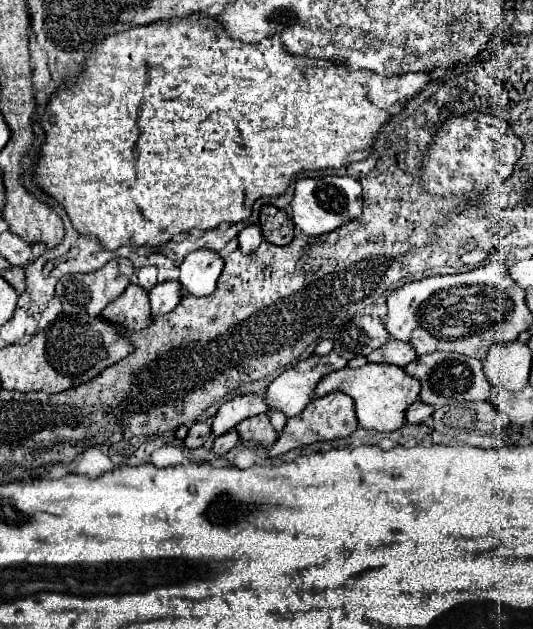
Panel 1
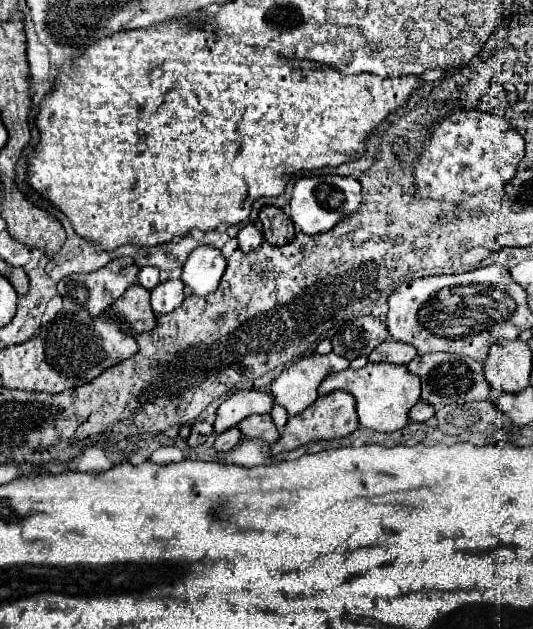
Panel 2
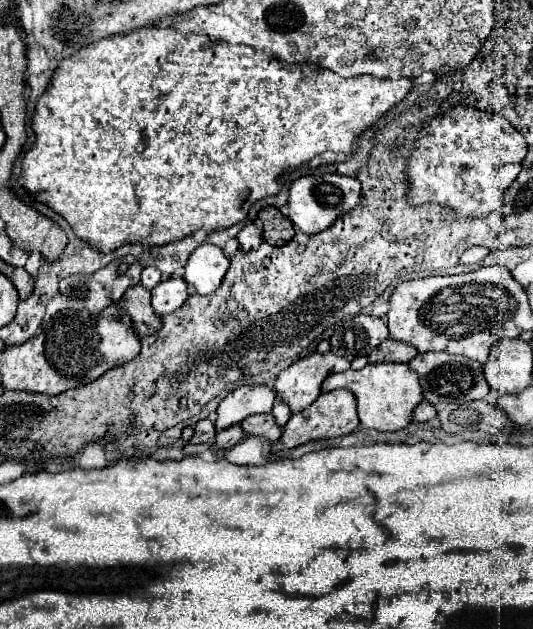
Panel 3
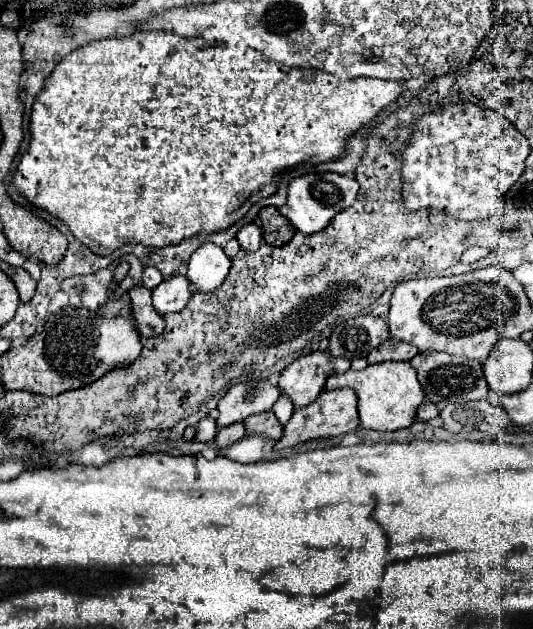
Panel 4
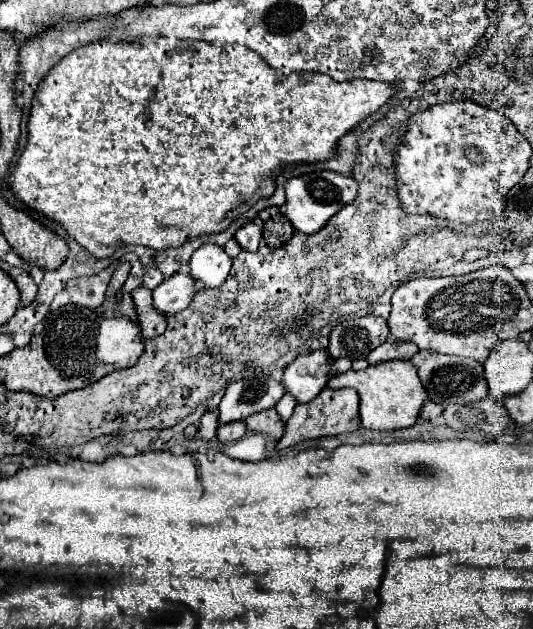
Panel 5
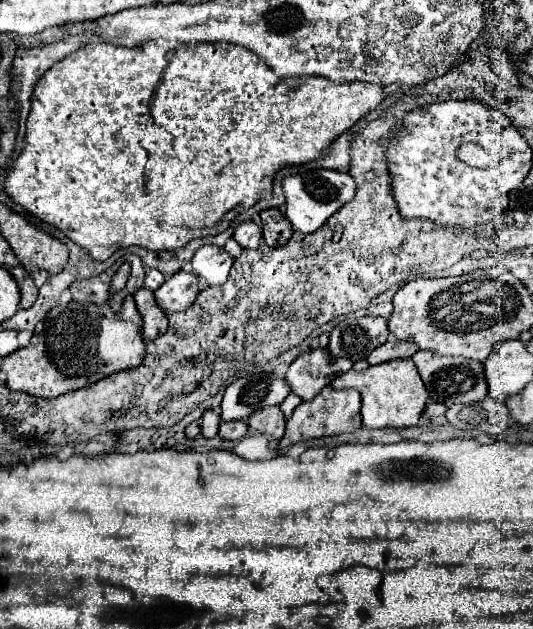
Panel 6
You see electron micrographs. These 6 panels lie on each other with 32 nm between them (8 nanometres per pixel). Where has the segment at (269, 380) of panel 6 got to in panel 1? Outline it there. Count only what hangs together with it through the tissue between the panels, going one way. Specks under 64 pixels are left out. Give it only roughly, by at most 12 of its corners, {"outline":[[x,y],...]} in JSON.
{"outline":[[236,396],[224,402],[212,434],[230,432],[244,418],[268,412],[262,396]]}

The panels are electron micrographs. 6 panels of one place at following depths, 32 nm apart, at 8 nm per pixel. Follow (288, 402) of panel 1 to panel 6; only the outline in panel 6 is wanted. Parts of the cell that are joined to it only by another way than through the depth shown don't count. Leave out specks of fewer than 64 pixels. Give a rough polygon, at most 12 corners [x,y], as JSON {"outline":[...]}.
{"outline":[[326,348],[300,354],[284,380],[312,400],[330,380],[352,368]]}

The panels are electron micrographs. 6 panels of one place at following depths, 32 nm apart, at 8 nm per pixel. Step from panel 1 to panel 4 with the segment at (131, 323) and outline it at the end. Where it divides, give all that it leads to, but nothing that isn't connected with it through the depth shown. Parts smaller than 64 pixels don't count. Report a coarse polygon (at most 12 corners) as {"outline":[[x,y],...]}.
{"outline":[[128,290],[132,318],[138,332],[148,338],[164,330],[154,312],[150,290]]}

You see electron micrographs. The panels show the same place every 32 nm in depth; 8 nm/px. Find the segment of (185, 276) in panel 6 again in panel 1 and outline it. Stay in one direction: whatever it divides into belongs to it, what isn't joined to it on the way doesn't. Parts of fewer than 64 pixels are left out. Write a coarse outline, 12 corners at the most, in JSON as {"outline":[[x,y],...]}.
{"outline":[[176,280],[148,292],[152,316],[172,312],[182,292]]}

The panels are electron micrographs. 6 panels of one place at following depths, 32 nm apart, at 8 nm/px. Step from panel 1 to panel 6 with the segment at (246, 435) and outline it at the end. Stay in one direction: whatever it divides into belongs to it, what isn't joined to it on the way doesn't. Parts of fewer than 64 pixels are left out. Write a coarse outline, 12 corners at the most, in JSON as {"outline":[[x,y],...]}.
{"outline":[[278,406],[252,412],[252,430],[280,440],[286,420]]}

